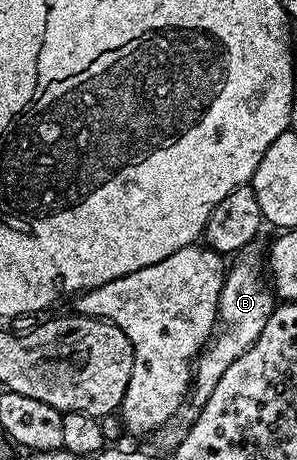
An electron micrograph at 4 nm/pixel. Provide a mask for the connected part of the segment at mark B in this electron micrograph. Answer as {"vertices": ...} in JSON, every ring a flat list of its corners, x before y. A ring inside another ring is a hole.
{"vertices":[[260,242,247,244,241,252,235,253,233,260,236,261,227,269,224,286,220,291,218,331,194,364,194,396,196,392,197,401,203,402,210,398,214,386,218,386,218,378,226,374,226,366,242,358,242,354,254,346,258,334,262,334,266,322,270,322,270,314,276,308,277,301,266,283,265,252,265,245,260,245]]}

